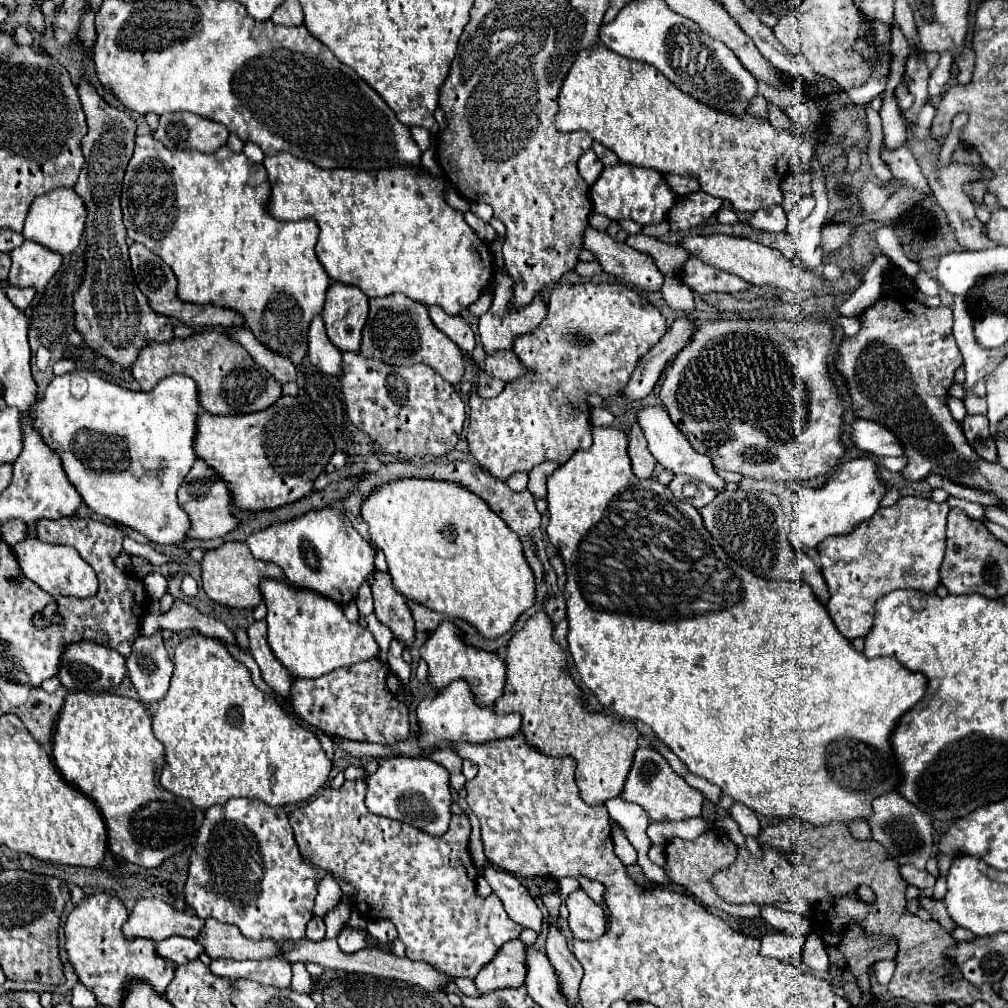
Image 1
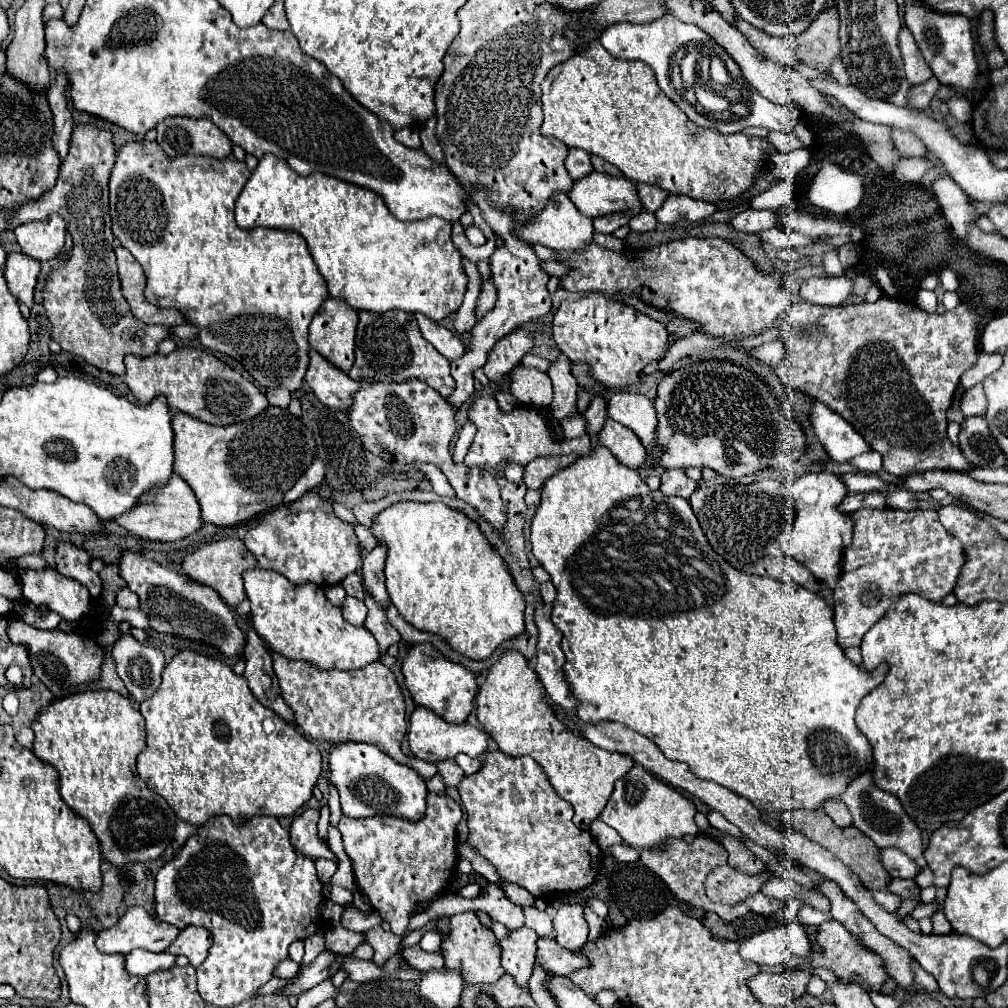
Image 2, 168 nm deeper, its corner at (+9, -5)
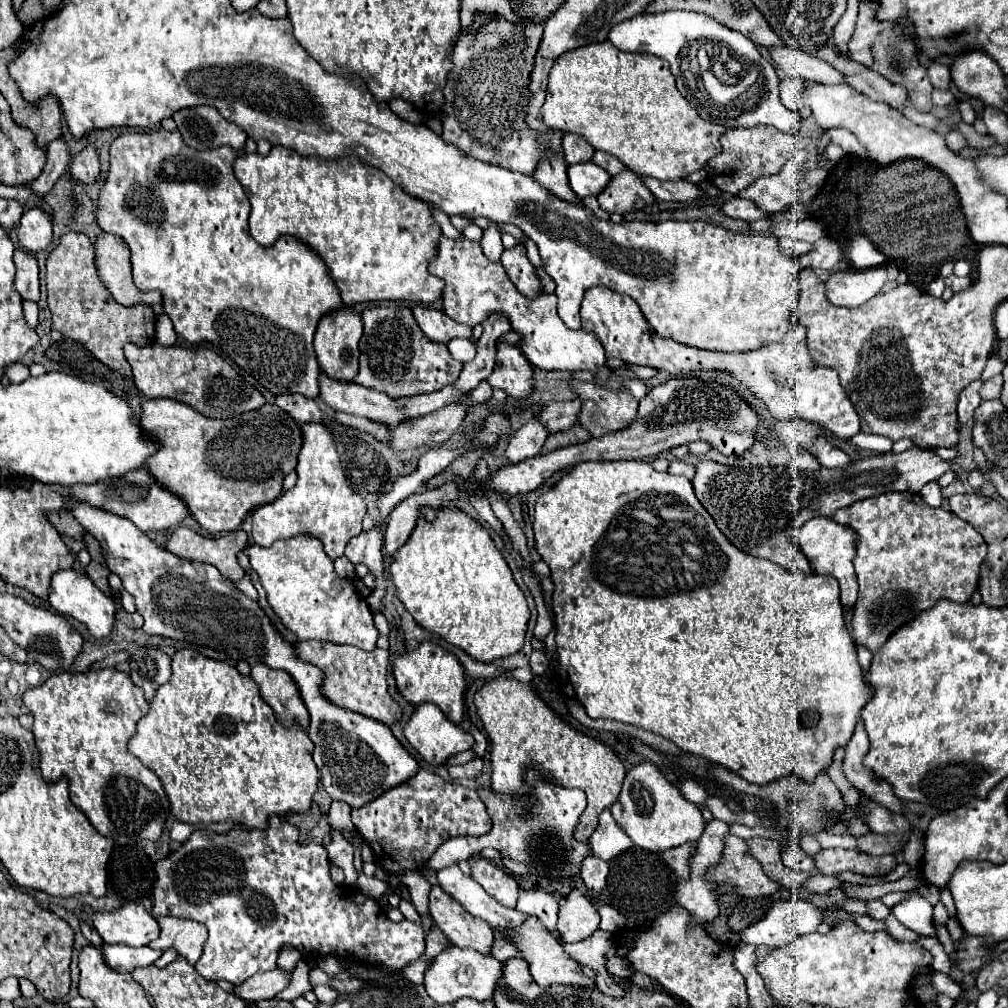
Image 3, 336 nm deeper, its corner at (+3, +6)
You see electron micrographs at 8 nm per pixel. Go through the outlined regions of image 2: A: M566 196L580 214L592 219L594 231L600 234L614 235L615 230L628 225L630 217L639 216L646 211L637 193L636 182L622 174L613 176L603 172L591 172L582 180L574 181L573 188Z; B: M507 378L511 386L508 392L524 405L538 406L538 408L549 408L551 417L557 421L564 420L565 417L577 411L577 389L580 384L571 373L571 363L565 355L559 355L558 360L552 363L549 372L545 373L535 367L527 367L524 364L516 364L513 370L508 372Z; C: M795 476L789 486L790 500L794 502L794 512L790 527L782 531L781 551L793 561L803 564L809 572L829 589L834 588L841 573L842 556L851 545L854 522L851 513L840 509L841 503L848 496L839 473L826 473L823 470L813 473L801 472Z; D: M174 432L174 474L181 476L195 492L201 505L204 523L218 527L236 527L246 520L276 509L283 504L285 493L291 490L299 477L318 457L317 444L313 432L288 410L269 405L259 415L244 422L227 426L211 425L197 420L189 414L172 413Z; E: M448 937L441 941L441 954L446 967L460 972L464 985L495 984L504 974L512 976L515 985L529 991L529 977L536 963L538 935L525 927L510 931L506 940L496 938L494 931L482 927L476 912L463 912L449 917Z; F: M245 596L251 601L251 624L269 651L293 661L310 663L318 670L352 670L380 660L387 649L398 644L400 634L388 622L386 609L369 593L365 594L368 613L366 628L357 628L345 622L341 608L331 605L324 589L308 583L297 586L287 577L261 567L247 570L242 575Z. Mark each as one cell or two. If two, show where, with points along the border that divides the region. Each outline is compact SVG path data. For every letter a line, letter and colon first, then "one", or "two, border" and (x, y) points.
A: two, border (630, 216), (626, 213), (611, 213), (592, 219)
B: two, border (547, 373), (553, 389), (553, 397), (549, 407)
C: one
D: one
E: two, border (499, 940), (498, 944), (501, 948), (500, 964), (506, 973)
F: two, border (365, 629), (373, 636), (377, 644), (379, 657)

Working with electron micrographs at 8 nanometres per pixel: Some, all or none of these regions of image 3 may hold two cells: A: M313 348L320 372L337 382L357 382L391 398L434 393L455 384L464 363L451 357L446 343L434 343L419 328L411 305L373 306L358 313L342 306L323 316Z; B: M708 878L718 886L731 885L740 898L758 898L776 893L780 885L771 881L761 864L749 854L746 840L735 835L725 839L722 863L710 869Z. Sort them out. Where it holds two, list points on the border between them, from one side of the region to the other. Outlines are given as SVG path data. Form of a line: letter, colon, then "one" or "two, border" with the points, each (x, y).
A: two, border (360, 314), (362, 333), (358, 345), (358, 371), (353, 379), (354, 381)
B: one

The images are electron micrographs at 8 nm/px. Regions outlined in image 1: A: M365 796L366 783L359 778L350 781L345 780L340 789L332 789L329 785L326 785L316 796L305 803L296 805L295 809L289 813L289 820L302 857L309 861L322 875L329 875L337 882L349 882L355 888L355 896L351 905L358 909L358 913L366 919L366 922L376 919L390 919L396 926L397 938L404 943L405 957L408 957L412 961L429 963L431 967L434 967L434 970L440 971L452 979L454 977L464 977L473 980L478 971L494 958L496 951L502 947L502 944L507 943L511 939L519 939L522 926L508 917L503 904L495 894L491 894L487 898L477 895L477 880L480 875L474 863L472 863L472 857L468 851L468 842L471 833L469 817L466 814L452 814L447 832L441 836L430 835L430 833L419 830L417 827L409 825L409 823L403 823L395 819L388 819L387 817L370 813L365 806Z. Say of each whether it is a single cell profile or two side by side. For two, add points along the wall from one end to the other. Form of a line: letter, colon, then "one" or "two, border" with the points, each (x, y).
A: one

